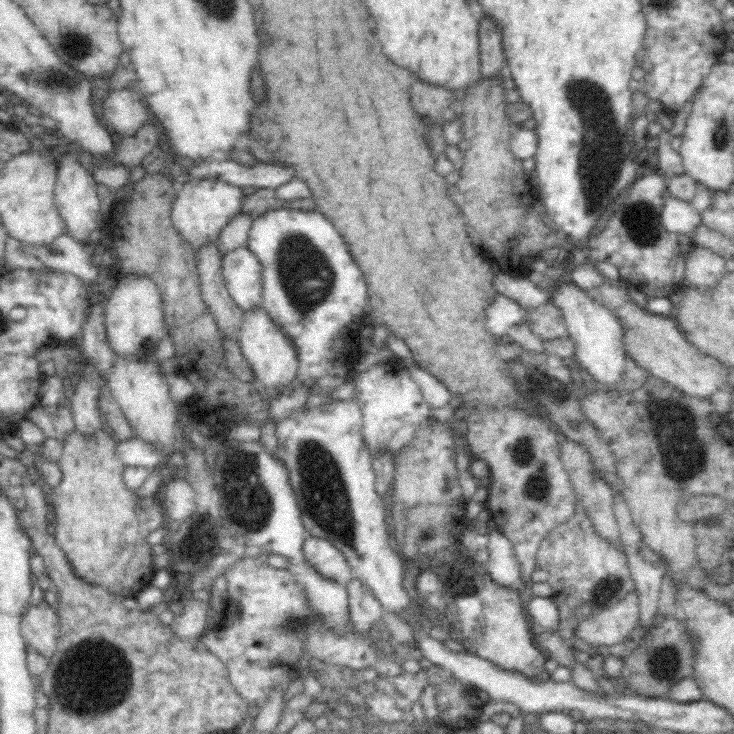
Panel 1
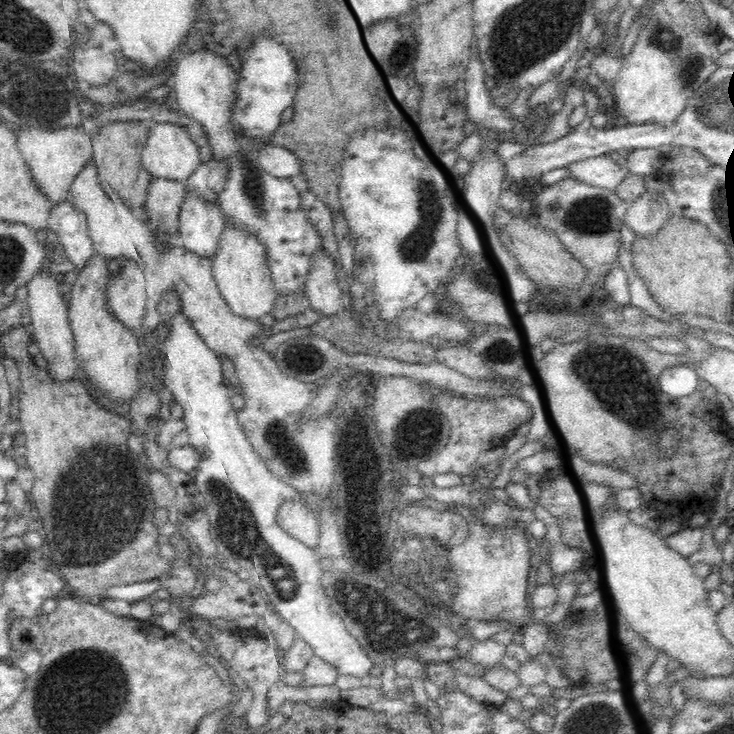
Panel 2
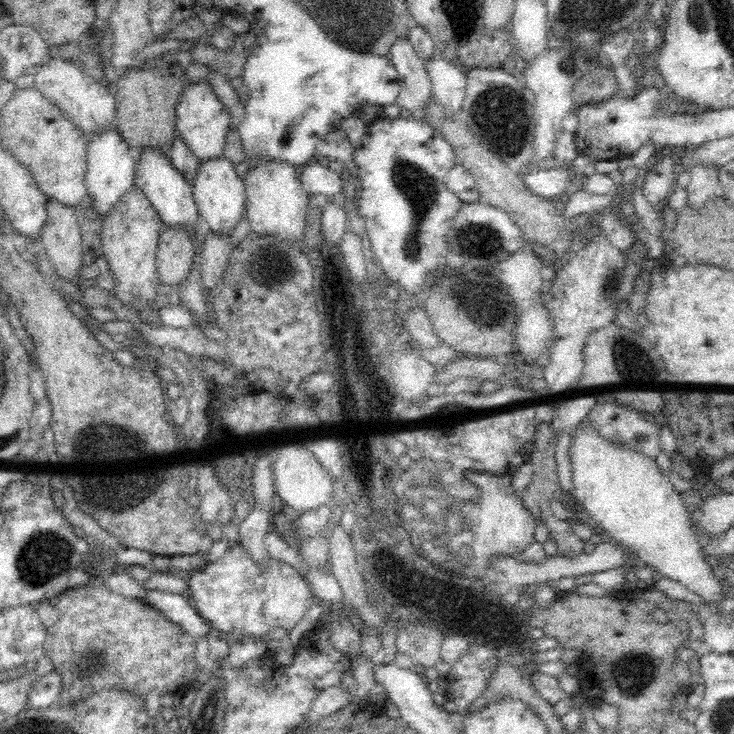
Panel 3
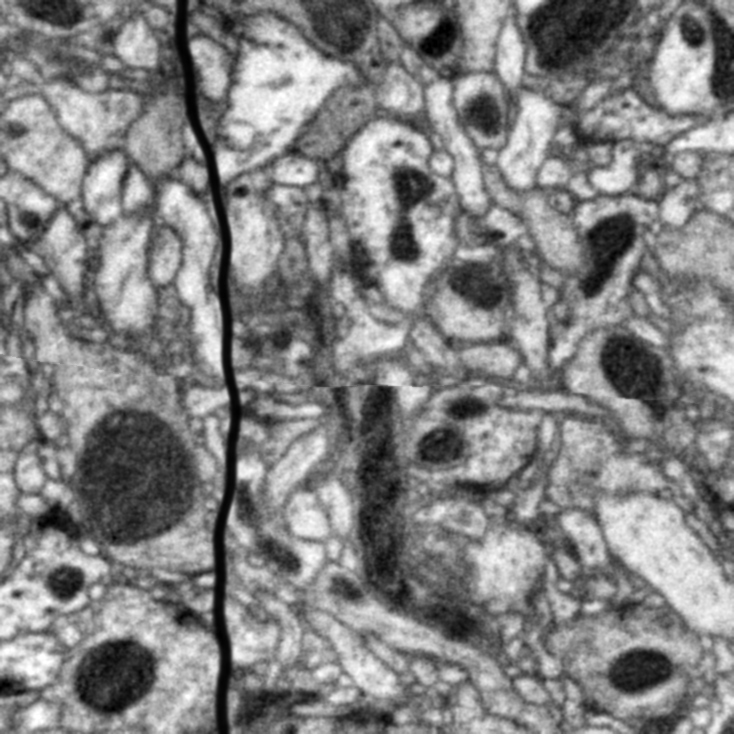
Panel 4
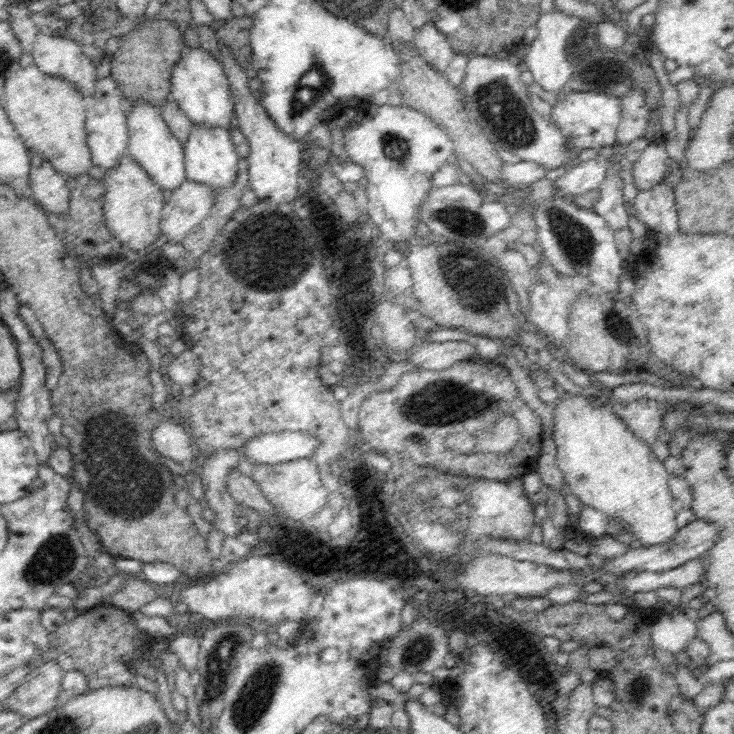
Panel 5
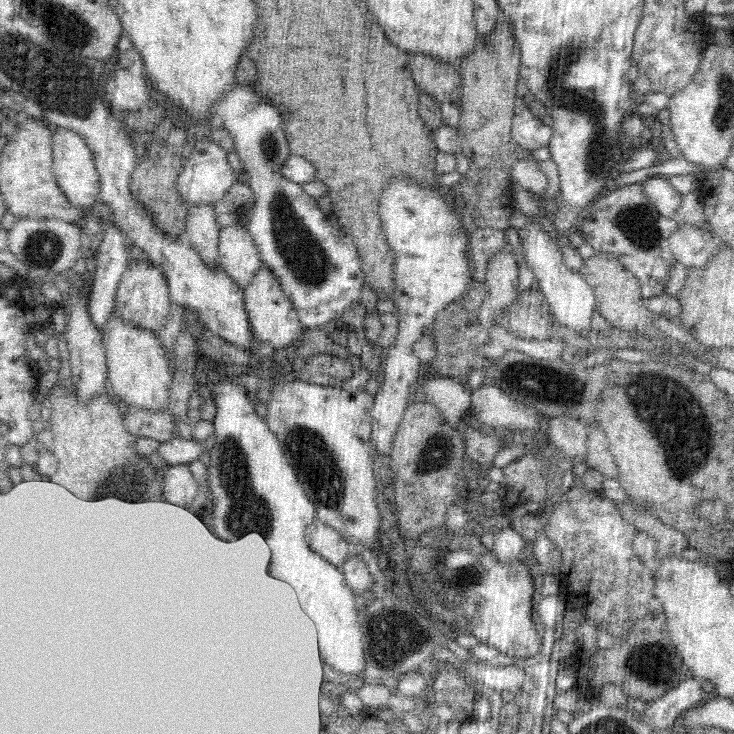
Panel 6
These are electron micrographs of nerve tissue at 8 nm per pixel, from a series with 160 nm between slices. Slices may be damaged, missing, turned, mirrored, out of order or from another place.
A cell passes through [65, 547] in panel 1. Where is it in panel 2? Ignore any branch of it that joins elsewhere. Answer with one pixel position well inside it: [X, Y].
[96, 503]

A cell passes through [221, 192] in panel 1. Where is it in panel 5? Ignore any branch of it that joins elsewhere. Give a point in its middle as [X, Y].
[200, 88]

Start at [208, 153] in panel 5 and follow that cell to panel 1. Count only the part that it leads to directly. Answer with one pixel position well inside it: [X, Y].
[241, 271]

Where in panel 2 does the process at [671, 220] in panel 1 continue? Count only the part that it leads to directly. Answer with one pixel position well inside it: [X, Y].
[606, 172]

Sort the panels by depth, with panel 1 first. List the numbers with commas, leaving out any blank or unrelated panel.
1, 6, 2, 4, 3, 5

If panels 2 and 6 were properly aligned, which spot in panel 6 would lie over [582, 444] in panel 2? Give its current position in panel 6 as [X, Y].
[624, 454]

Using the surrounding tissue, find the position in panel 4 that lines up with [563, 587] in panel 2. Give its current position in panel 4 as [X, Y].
[576, 608]

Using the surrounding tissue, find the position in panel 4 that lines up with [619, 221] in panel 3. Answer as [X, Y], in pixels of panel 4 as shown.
[605, 207]

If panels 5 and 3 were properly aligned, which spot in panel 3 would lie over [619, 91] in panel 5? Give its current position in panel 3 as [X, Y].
[620, 98]

